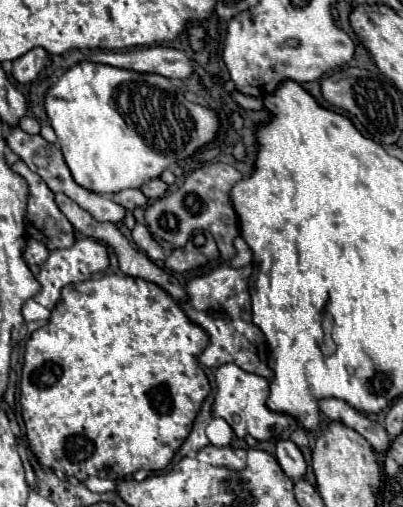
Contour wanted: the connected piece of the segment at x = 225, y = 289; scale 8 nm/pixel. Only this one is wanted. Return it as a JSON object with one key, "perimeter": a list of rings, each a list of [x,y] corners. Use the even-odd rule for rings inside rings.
{"perimeter":[[[221,265],[205,275],[199,275],[187,283],[189,301],[183,303],[187,317],[201,325],[209,335],[209,347],[199,355],[199,361],[211,369],[235,363],[247,373],[255,373],[271,381],[273,371],[267,365],[267,341],[263,331],[251,319],[251,299],[249,299],[249,283],[241,269],[233,269],[229,265]]]}

